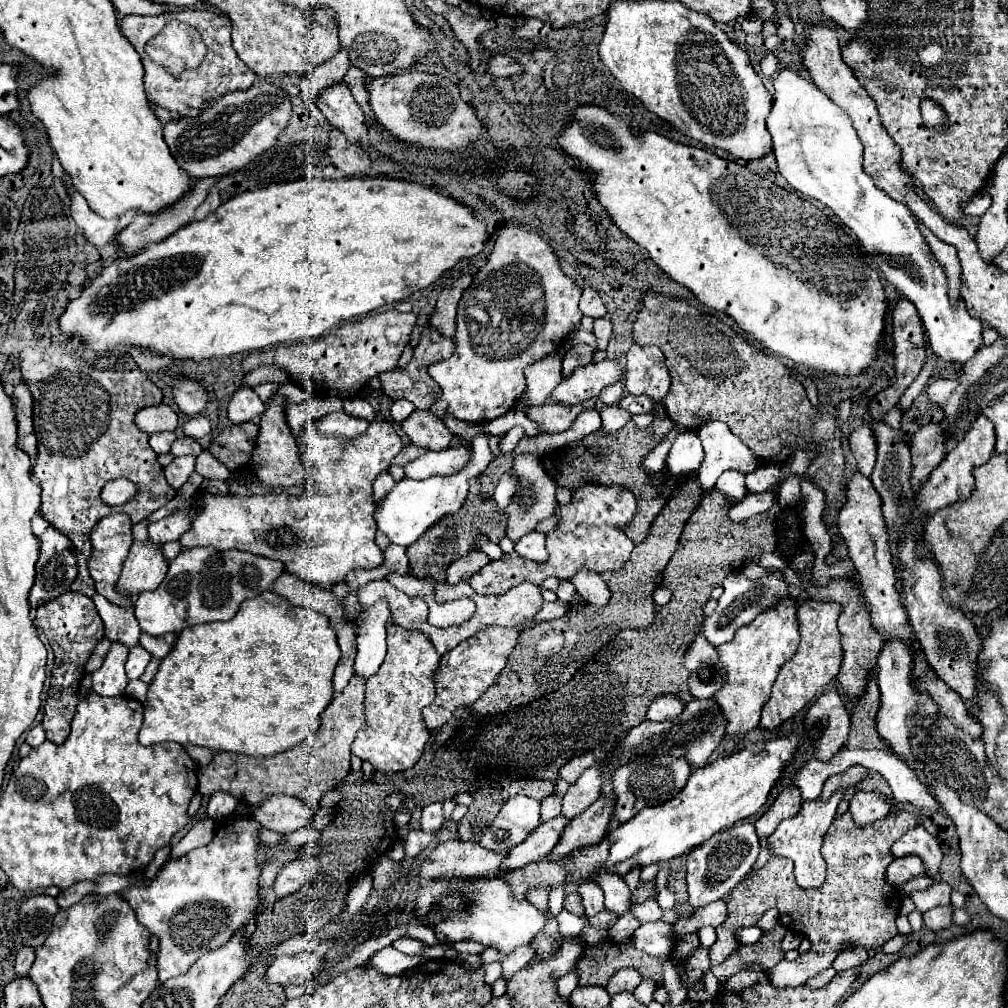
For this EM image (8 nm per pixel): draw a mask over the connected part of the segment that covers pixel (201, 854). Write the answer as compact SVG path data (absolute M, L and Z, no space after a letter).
M232 813L230 817L218 821L214 839L198 849L188 851L180 859L166 859L164 865L156 871L156 875L146 881L144 875L136 879L134 885L122 889L122 899L134 909L138 921L148 927L150 933L154 933L160 939L160 947L156 953L156 969L158 969L158 981L164 983L172 975L186 973L188 967L202 957L206 951L212 951L216 947L226 945L242 927L250 923L258 915L260 897L258 897L258 879L260 879L260 867L258 867L258 851L264 847L260 841L260 829L262 825L246 815Z

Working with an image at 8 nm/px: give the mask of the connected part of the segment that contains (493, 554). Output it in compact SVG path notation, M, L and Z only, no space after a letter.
M480 537L478 539L478 543L480 543L480 551L484 551L488 557L490 557L490 561L498 561L504 553L502 553L502 549L498 547L498 545L494 545L494 543L490 543L486 537Z

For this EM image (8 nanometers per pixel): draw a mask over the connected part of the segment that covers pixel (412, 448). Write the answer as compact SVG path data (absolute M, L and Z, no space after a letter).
M408 445L408 447L404 447L404 449L402 449L402 451L400 451L400 453L394 457L392 465L400 465L400 467L406 467L410 461L418 459L422 453L424 453L424 449L416 447L416 445Z

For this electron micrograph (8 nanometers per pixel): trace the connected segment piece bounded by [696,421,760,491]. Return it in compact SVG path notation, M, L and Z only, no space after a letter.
M710 421L702 425L696 435L704 447L704 463L698 471L698 481L706 491L714 489L716 479L728 469L736 469L744 475L758 469L760 461L756 453L748 449L736 435L732 435L726 423Z

